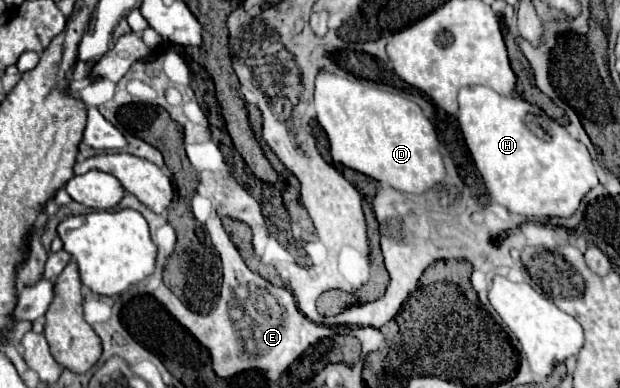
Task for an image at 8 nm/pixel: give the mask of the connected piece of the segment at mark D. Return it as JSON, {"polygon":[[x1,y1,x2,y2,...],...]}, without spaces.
{"polygon":[[320,72,308,114,316,121,318,118,318,124,324,128,334,162,362,172,372,180,386,182,398,192,424,194,446,176,436,130,412,100]]}

